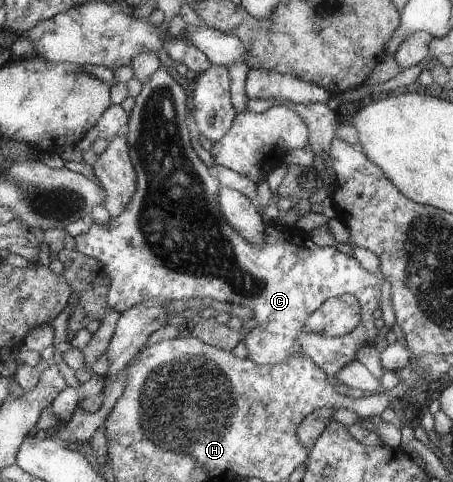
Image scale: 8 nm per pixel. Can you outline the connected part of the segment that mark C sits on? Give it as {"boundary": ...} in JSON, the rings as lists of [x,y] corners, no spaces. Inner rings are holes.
{"boundary":[[[162,66],[154,75],[152,75],[152,81],[150,83],[143,83],[141,92],[135,97],[136,106],[131,111],[131,117],[129,119],[128,131],[126,133],[126,139],[130,143],[130,153],[134,162],[134,167],[137,171],[137,183],[138,193],[134,195],[134,201],[130,203],[130,207],[119,215],[117,218],[108,217],[108,225],[102,227],[98,223],[93,223],[91,228],[79,236],[75,236],[76,249],[84,255],[95,258],[100,264],[103,264],[106,275],[110,277],[110,287],[107,295],[108,308],[110,310],[120,311],[120,313],[130,309],[130,307],[137,306],[140,303],[146,301],[152,301],[152,299],[166,299],[167,301],[173,300],[187,300],[194,299],[194,297],[210,297],[210,299],[216,299],[216,301],[227,301],[230,304],[237,304],[250,308],[254,312],[253,319],[257,322],[257,327],[254,327],[252,331],[248,331],[247,335],[243,339],[244,344],[247,347],[248,357],[254,360],[258,364],[270,364],[278,365],[288,361],[290,357],[294,355],[308,355],[310,359],[314,359],[314,363],[318,364],[318,367],[322,367],[326,372],[326,375],[330,377],[336,377],[346,365],[354,363],[358,360],[358,351],[373,343],[374,339],[378,337],[380,333],[378,327],[376,327],[376,317],[374,317],[374,311],[380,307],[380,298],[382,297],[382,281],[377,274],[370,273],[368,269],[362,267],[362,263],[352,257],[352,255],[346,255],[342,251],[338,251],[335,246],[333,247],[320,247],[318,243],[314,243],[312,239],[312,233],[306,231],[300,231],[295,226],[285,226],[283,224],[274,224],[266,226],[266,245],[262,249],[258,249],[256,245],[248,243],[237,228],[232,227],[226,218],[223,217],[220,203],[218,203],[218,191],[222,183],[218,181],[218,177],[212,175],[212,171],[206,167],[206,163],[198,157],[196,151],[192,149],[192,143],[190,142],[190,127],[188,126],[188,119],[186,119],[187,109],[186,105],[186,91],[180,87],[180,81],[174,79],[170,75],[170,71]],[[341,295],[354,295],[358,301],[361,301],[361,323],[350,333],[340,336],[328,336],[324,333],[310,333],[306,331],[306,319],[310,319],[310,315],[314,315],[315,311],[318,311],[319,307],[322,307],[324,303],[329,299],[340,297]]]}

